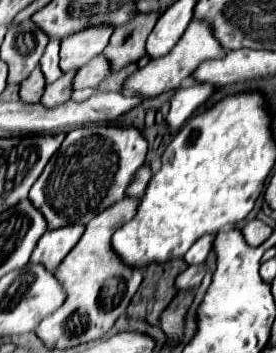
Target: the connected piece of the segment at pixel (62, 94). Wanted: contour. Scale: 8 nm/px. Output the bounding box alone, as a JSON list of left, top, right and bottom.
[41,72,75,108]

